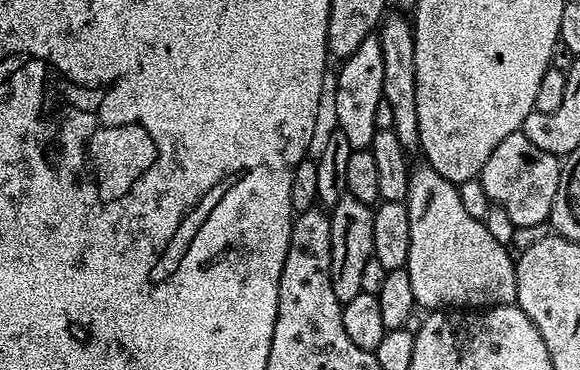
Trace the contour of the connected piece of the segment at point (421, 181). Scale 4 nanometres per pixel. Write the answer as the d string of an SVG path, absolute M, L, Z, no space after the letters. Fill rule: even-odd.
M413 165L408 171L406 199L410 216L410 254L406 269L410 276L410 284L414 287L414 300L417 307L431 312L445 308L513 305L518 292L518 280L516 258L511 254L512 250L507 245L494 240L481 219L470 216L470 212L466 212L457 183L446 180L433 166L419 165Z

